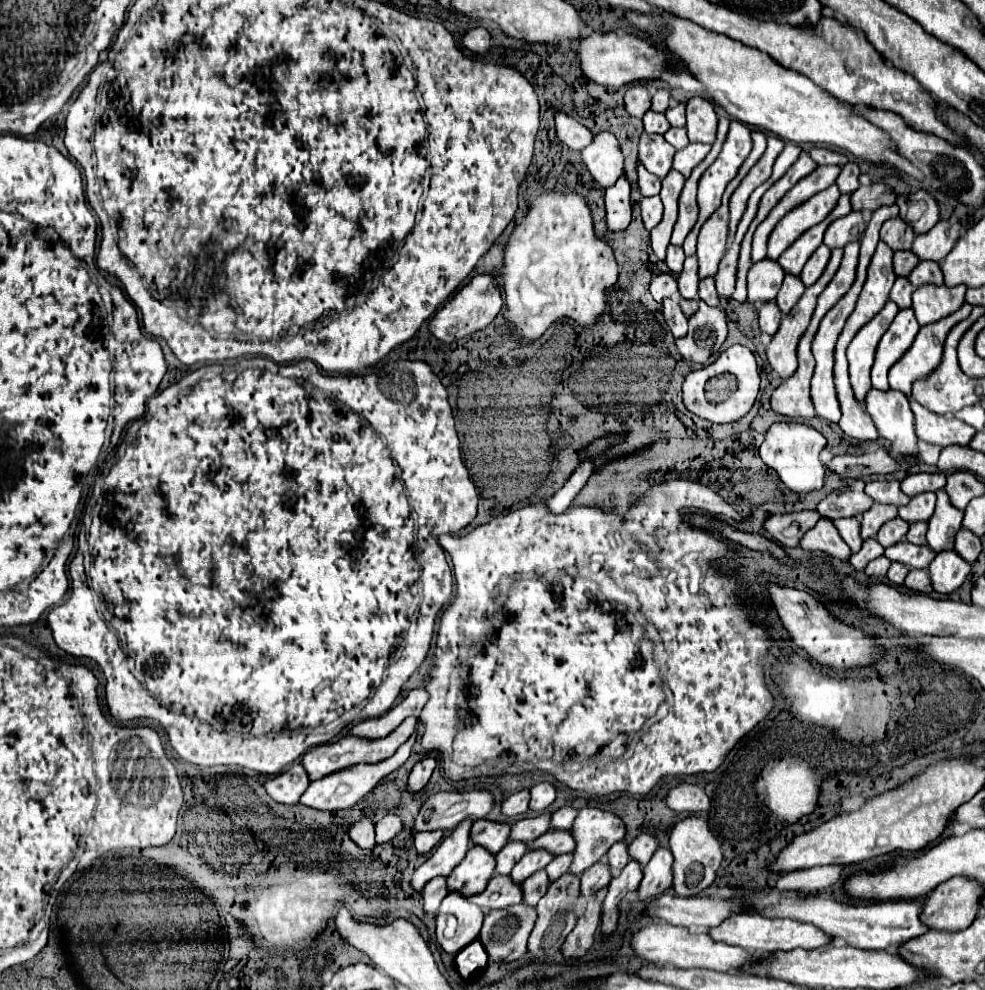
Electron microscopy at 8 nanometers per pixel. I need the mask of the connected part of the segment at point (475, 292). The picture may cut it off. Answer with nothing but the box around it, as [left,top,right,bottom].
[430,275,502,343]

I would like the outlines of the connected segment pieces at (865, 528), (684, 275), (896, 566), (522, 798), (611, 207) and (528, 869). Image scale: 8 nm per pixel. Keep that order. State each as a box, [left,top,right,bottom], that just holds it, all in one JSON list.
[[862,503,898,539],[678,255,700,299],[888,563,910,585],[502,789,530,819],[606,175,632,231],[510,849,554,881]]

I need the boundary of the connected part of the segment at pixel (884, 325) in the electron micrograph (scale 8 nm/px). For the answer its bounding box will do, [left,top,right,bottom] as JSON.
[848,301,898,403]

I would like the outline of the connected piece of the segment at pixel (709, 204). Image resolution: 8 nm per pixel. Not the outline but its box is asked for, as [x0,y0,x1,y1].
[682,121,752,255]

